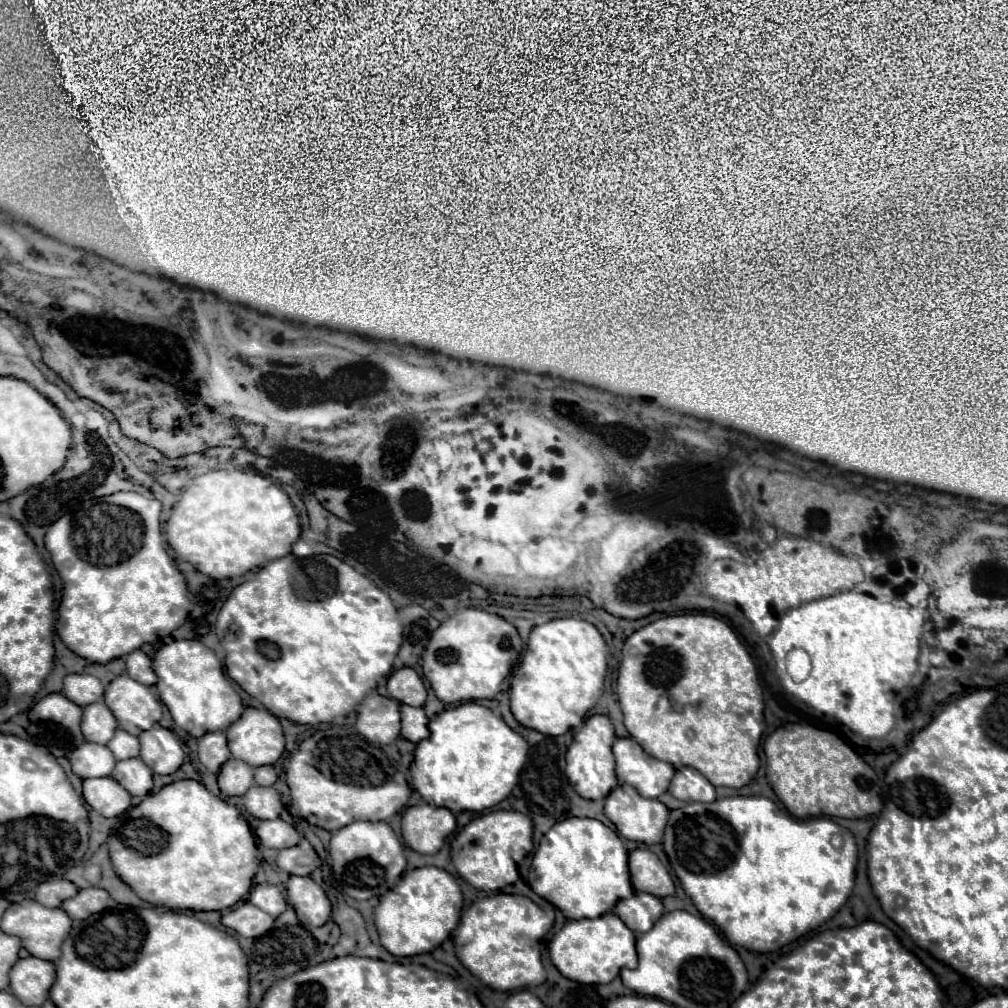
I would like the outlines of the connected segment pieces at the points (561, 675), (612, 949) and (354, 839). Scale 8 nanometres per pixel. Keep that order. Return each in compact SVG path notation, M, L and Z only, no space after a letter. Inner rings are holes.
M556 618L534 626L526 652L510 676L510 708L514 718L546 736L578 728L604 690L608 648L602 634L586 620Z
M604 914L592 920L568 920L564 928L550 940L550 958L560 974L574 982L608 984L620 974L620 968L638 966L634 942L636 938L632 930L616 914Z
M352 822L332 832L330 858L336 884L354 900L384 896L396 886L396 880L406 868L404 848L386 822Z

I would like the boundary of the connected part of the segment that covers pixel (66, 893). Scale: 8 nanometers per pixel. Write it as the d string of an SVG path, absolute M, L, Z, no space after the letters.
M64 878L46 880L46 882L38 884L38 888L36 888L36 902L40 902L42 906L48 906L48 908L58 908L64 900L72 898L76 892L78 892L78 888Z

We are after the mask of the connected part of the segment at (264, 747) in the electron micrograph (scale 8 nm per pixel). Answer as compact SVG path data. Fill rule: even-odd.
M246 708L226 730L226 736L232 756L250 766L274 764L284 752L282 726L266 708Z

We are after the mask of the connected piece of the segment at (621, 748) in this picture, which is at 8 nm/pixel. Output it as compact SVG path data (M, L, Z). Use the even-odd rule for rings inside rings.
M616 738L612 752L616 756L616 777L619 784L634 786L644 798L658 798L668 790L674 774L674 766L664 760L648 756L634 738Z

